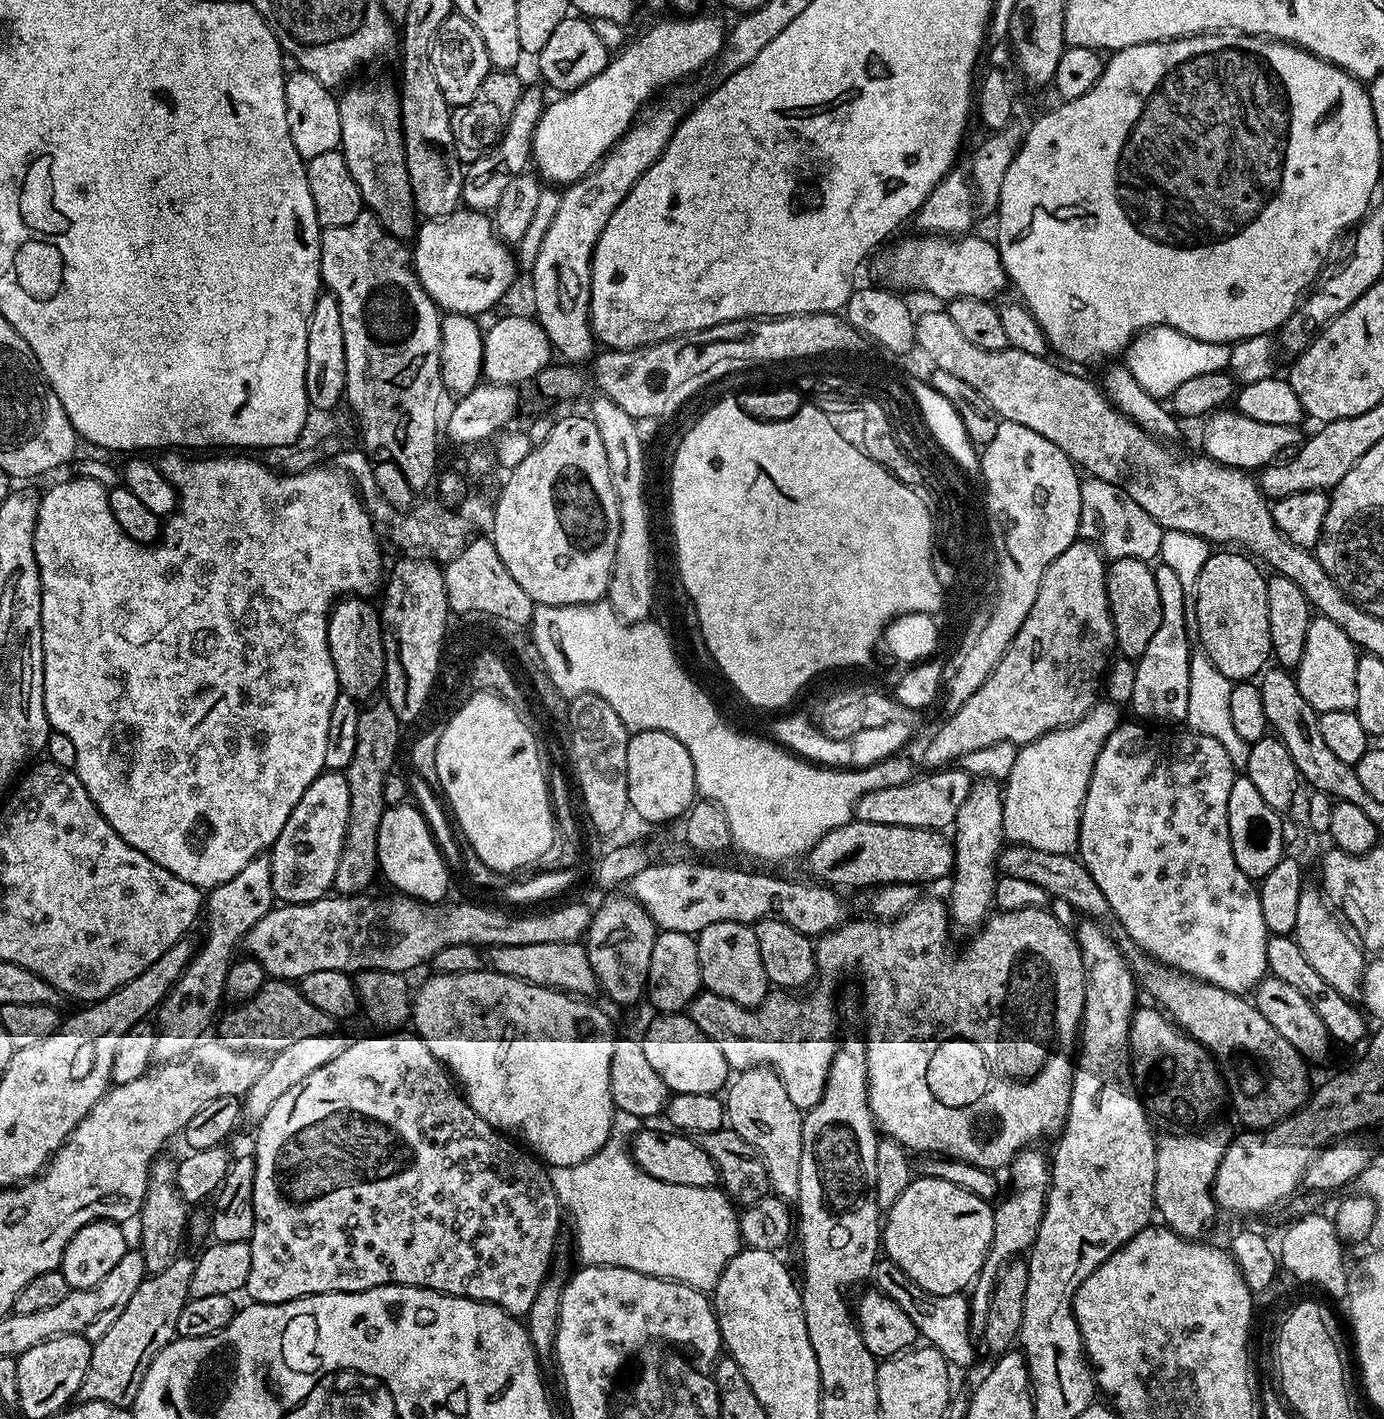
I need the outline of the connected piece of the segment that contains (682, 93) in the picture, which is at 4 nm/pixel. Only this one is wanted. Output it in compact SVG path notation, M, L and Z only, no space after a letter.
M682 89L669 93L668 102L656 106L652 110L647 109L628 128L615 147L604 156L595 170L588 172L582 179L576 180L561 193L558 213L554 216L554 221L551 222L546 237L542 240L542 247L538 250L538 257L535 258L534 266L528 276L532 280L535 319L546 330L553 351L567 363L583 364L584 361L587 363L595 355L596 339L591 323L593 250L596 248L597 240L610 220L610 216L614 214L614 210L625 200L626 194L630 192L638 178L662 155L665 146L672 140L678 124L693 107L696 100L693 92Z

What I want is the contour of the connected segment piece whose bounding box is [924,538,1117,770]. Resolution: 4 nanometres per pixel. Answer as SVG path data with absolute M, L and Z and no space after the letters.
M1081 538L1066 546L1066 550L1046 566L1042 586L1038 586L1038 598L1034 598L1034 606L1030 606L1022 630L1014 634L1014 642L1010 642L1002 662L994 666L990 678L986 678L986 682L982 682L982 686L978 686L978 690L974 690L974 694L970 694L960 709L951 713L947 717L949 720L933 734L932 741L924 748L925 769L939 770L986 746L1007 743L1023 746L1056 728L1069 728L1095 706L1098 685L1103 681L1117 647L1107 602L1107 574L1106 560L1100 549L1095 543Z

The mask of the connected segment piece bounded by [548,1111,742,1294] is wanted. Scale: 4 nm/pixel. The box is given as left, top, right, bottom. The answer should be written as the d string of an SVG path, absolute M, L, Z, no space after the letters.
M619 1111L618 1116L625 1123L624 1128L628 1131L626 1135L620 1133L620 1130L614 1130L604 1143L604 1148L586 1158L586 1162L565 1168L552 1168L548 1174L567 1219L568 1216L572 1219L572 1228L576 1231L576 1252L580 1255L579 1263L629 1268L638 1274L676 1280L679 1284L697 1288L699 1292L711 1293L722 1270L726 1270L726 1266L742 1248L740 1217L733 1201L727 1192L716 1186L678 1186L650 1178L650 1174L643 1172L633 1162L630 1151L632 1133L641 1131L644 1122L636 1114L626 1111Z

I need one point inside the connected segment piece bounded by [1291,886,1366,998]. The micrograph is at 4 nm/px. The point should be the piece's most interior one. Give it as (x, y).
(1328, 947)

